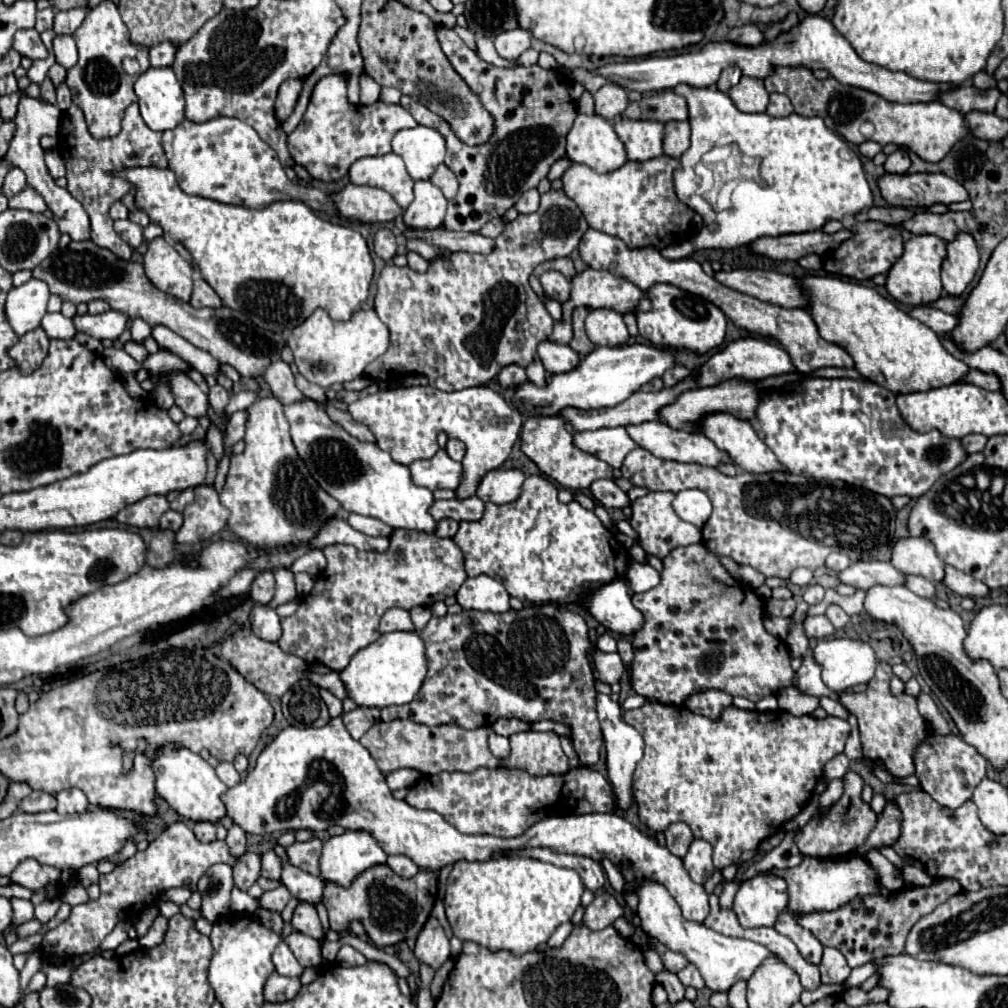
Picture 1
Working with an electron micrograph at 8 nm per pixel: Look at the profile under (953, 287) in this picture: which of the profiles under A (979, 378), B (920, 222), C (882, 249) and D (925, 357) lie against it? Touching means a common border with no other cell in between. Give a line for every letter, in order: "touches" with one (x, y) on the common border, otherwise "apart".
A: apart
B: touches (957, 233)
C: apart
D: apart

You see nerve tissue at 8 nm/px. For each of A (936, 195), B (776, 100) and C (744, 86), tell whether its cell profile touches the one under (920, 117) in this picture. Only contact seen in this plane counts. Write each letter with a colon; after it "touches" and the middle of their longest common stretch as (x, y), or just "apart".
A: touches (903, 148)
B: touches (787, 96)
C: touches (764, 86)

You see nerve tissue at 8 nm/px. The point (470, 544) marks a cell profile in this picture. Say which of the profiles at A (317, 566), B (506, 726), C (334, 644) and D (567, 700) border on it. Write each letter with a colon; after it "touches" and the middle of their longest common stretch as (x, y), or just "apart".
A: apart
B: apart
C: touches (463, 556)
D: touches (550, 603)

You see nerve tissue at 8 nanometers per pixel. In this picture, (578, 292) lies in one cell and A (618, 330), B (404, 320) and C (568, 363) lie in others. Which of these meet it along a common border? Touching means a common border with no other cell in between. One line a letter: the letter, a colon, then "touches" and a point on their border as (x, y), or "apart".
A: touches (610, 309)
B: touches (552, 329)
C: touches (555, 339)

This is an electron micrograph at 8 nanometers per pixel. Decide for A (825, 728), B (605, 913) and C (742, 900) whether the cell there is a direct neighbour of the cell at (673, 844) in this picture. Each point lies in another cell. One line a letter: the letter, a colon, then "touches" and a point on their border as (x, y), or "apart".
A: touches (686, 823)
B: apart
C: apart

